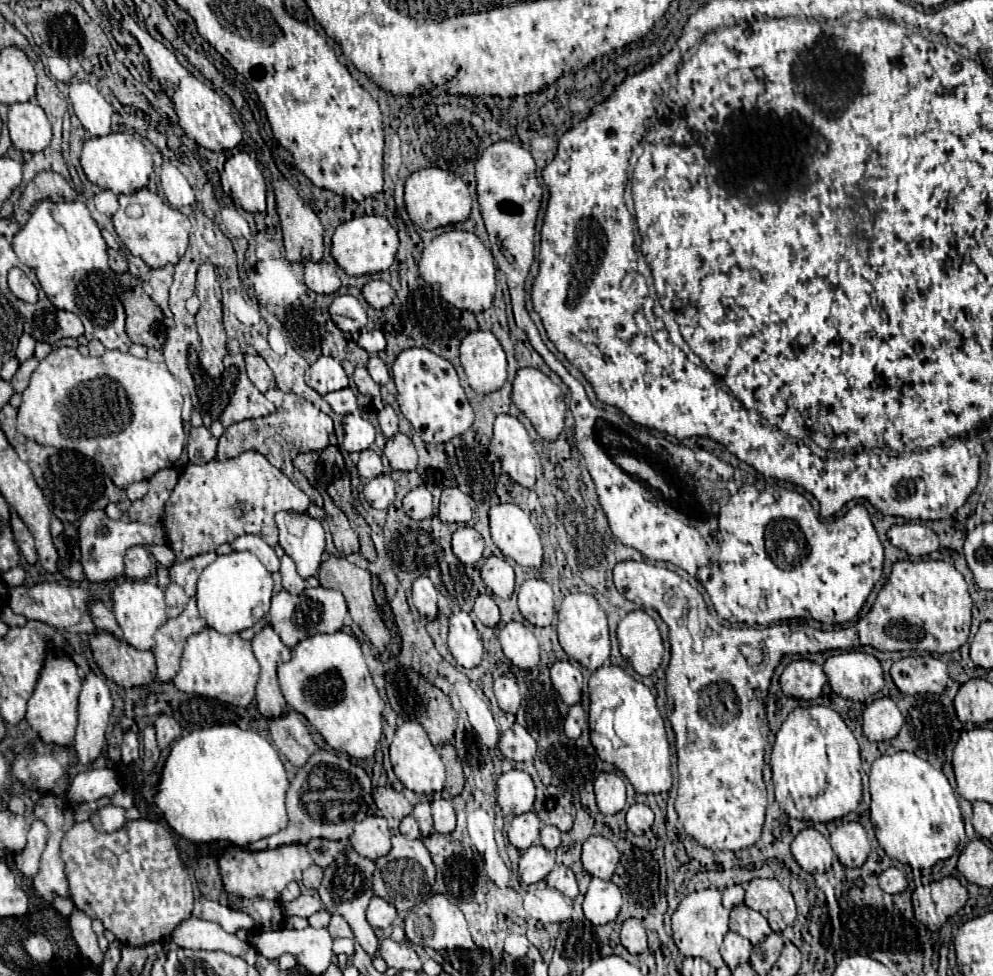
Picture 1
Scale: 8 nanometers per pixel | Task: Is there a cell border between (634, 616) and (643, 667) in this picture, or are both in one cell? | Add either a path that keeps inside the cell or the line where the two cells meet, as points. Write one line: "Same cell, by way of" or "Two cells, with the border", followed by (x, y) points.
Same cell, by way of (644, 642)

